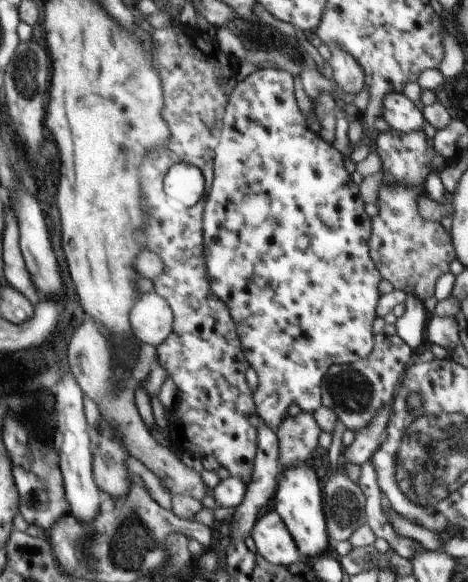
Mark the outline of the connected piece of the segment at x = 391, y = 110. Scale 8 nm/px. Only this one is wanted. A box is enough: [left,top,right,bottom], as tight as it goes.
[382,92,425,132]

